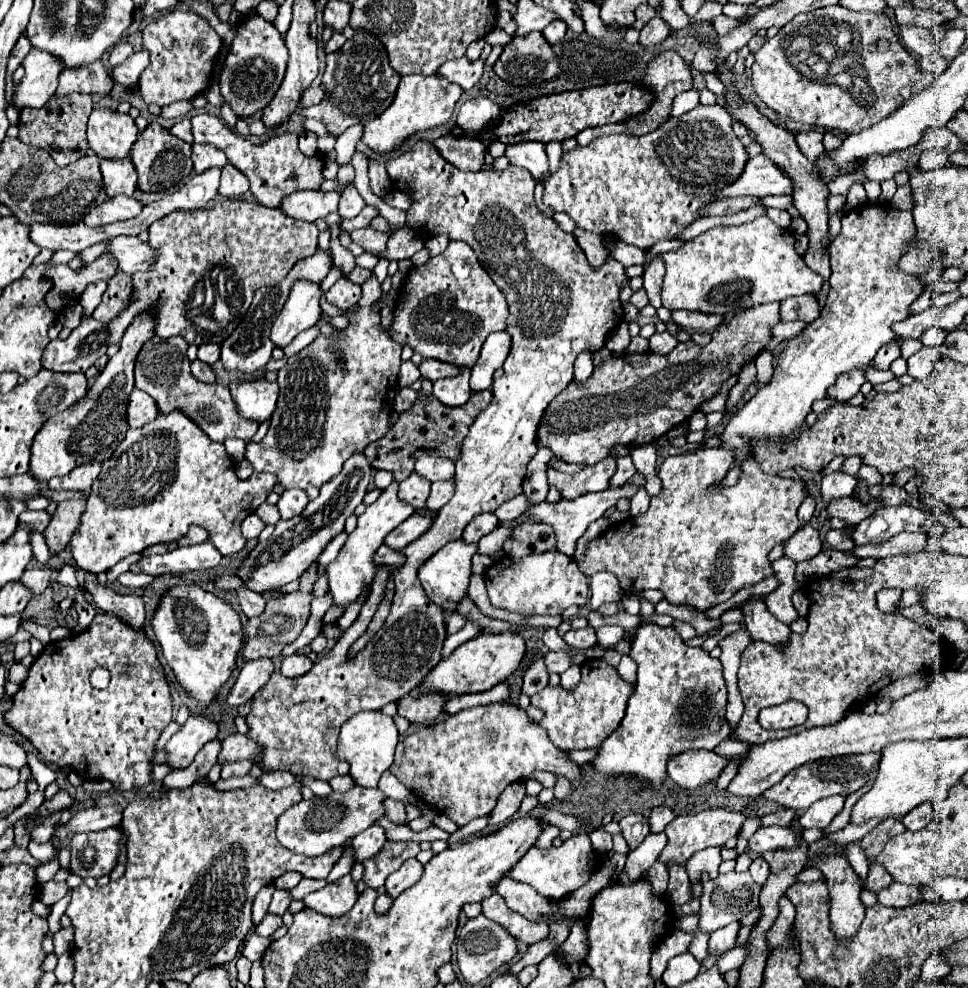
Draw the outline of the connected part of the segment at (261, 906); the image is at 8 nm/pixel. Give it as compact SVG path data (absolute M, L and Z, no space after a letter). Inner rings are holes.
M268 884L268 886L264 886L264 888L258 892L258 896L254 898L254 906L252 906L252 920L254 920L254 924L258 924L258 922L266 916L268 904L270 904L270 900L272 900L274 890L276 890L276 886L274 886L274 884Z

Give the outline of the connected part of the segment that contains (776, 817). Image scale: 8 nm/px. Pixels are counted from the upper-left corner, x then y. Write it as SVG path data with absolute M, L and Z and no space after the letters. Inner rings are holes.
M780 808L778 812L774 814L766 814L760 818L762 826L772 826L772 824L778 824L778 826L784 826L784 828L790 828L792 822L796 818L796 812L792 808Z

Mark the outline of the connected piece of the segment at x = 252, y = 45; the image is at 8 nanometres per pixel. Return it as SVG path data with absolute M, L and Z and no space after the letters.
M262 16L244 18L238 24L238 36L232 42L230 54L224 60L224 72L218 78L222 98L230 104L230 108L238 116L250 116L256 110L262 110L270 104L274 92L280 88L284 72L286 72L286 44L282 34L274 28L274 24L266 22Z

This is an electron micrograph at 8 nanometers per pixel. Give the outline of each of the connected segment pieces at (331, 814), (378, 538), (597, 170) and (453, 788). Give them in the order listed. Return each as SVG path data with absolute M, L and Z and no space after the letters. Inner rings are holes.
M354 786L352 790L340 794L332 792L326 798L314 796L314 800L302 800L288 808L280 818L278 818L278 828L276 828L276 838L282 846L286 846L292 852L306 854L306 856L322 856L324 852L342 846L348 838L356 836L358 832L364 832L368 826L374 824L376 818L384 814L382 800L386 796L378 790L372 788L358 788Z
M392 482L382 496L370 504L366 508L366 512L362 516L358 516L358 526L354 532L348 534L346 544L342 546L338 558L326 566L326 576L328 576L328 592L332 594L332 606L340 606L340 608L348 608L350 604L354 604L360 596L368 596L370 594L370 586L378 574L378 570L382 568L380 564L374 562L374 554L376 550L384 544L384 538L396 528L400 526L408 516L414 514L412 506L406 506L402 500L398 500L396 496L398 492L398 482Z
M710 104L710 106L696 106L694 110L686 112L680 118L668 118L660 128L644 134L644 136L626 136L626 134L618 134L618 136L600 136L594 142L590 142L588 146L578 146L574 152L570 154L562 154L562 166L556 174L550 174L550 178L544 182L544 204L548 208L552 208L554 212L564 212L568 214L578 228L598 234L598 236L614 236L626 244L634 244L642 250L650 250L658 240L672 240L678 238L694 220L702 218L700 210L710 206L712 202L716 202L716 192L722 190L724 186L736 182L744 170L748 162L748 152L744 148L744 144L738 140L738 136L732 130L732 116L726 112L726 108L722 108L720 104Z
M488 704L488 706L476 706L468 710L460 710L458 714L436 722L434 726L422 728L404 740L400 740L395 750L392 772L406 788L410 788L414 794L418 794L424 802L438 808L438 812L452 818L458 826L466 826L470 820L490 814L504 792L504 788L510 782L528 780L528 774L532 770L548 770L552 774L562 774L568 780L578 780L580 770L578 764L570 762L566 754L554 744L550 744L546 732L538 724L534 724L528 714L512 704Z

